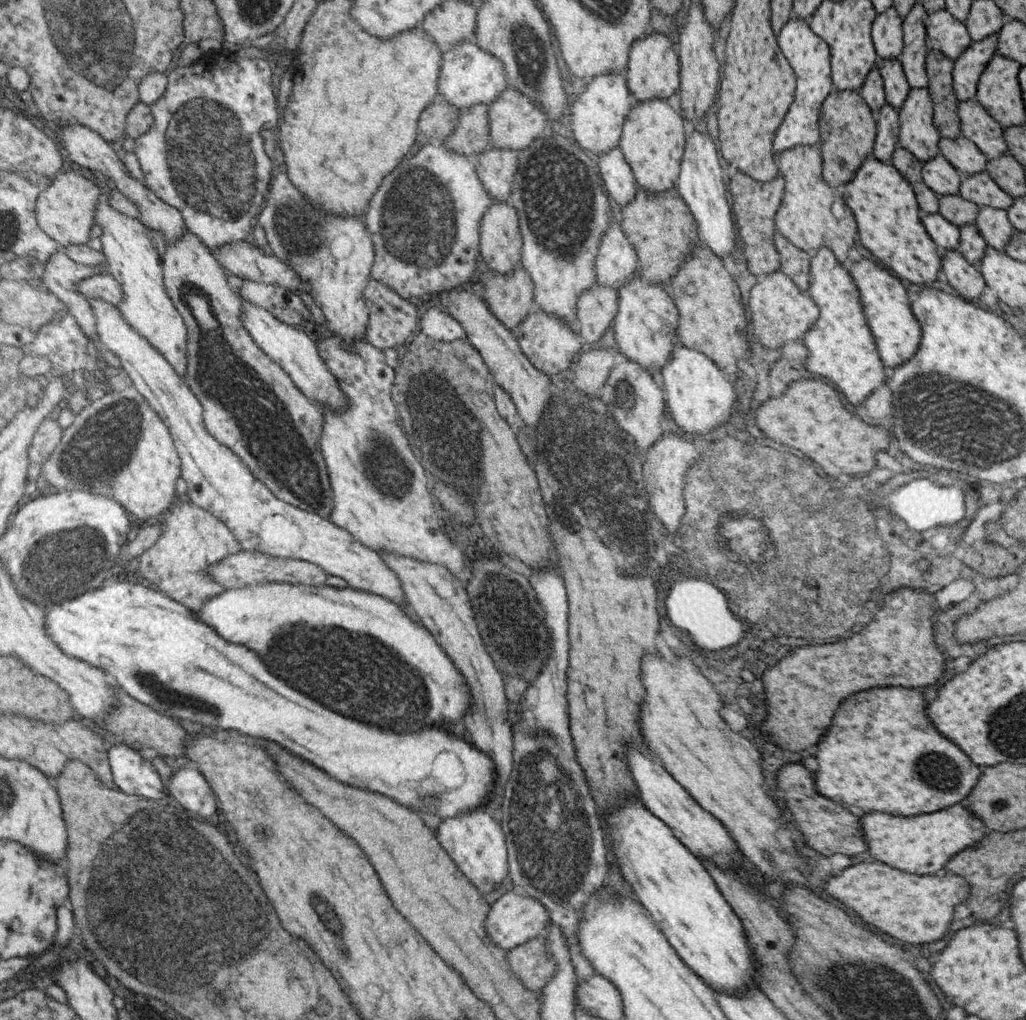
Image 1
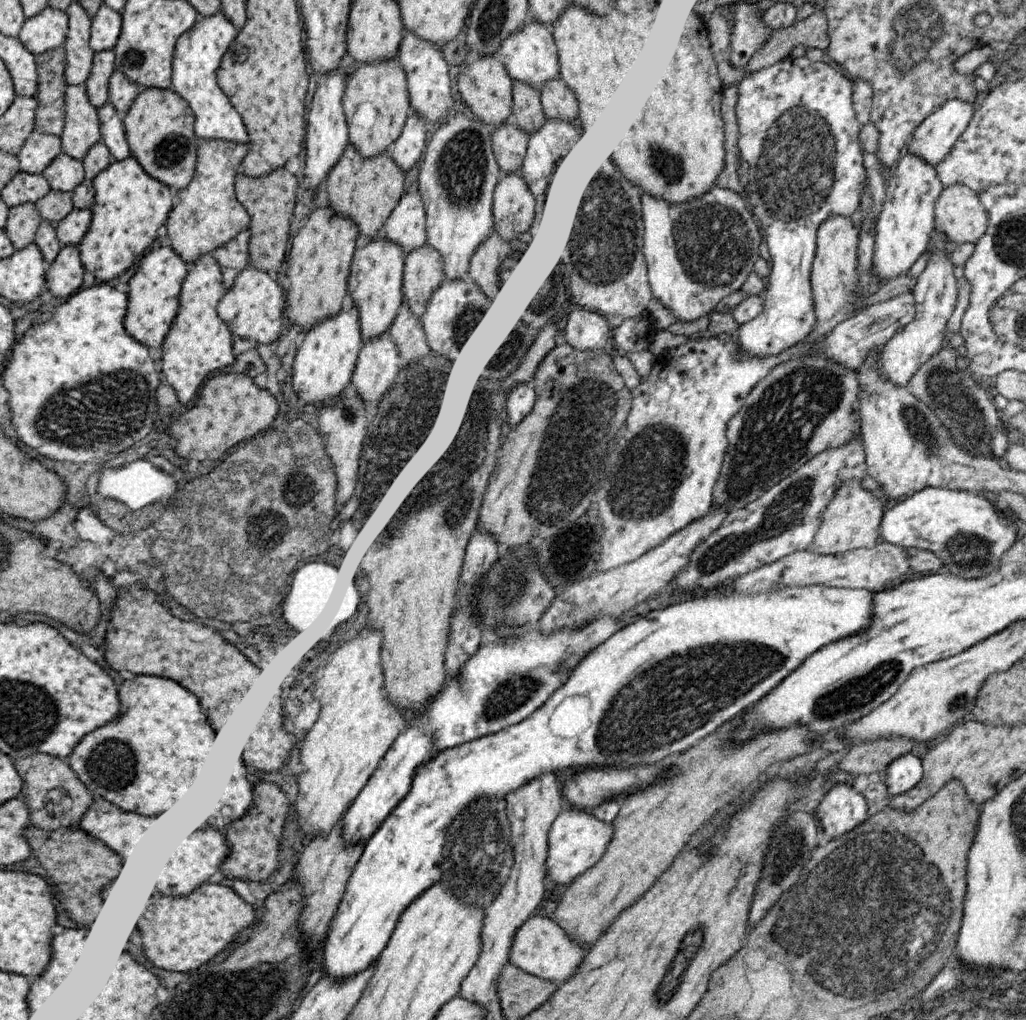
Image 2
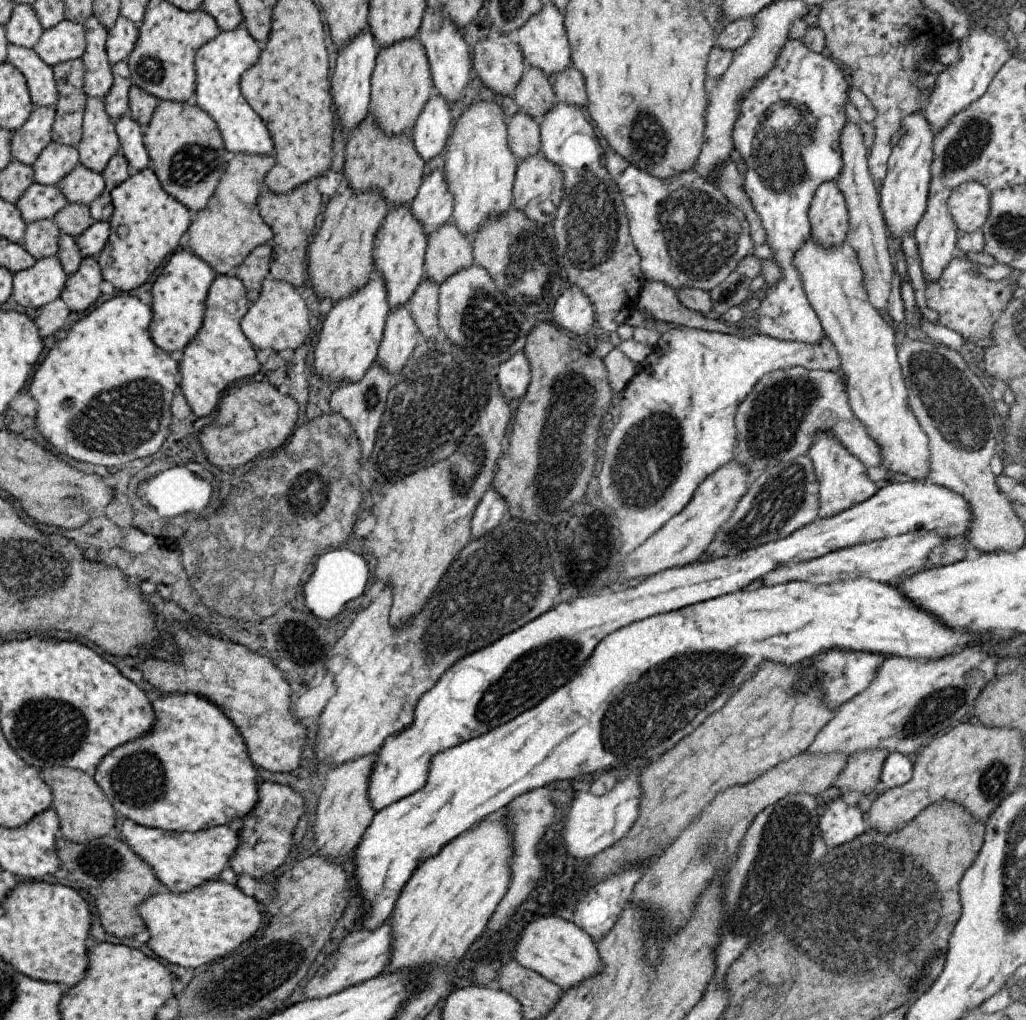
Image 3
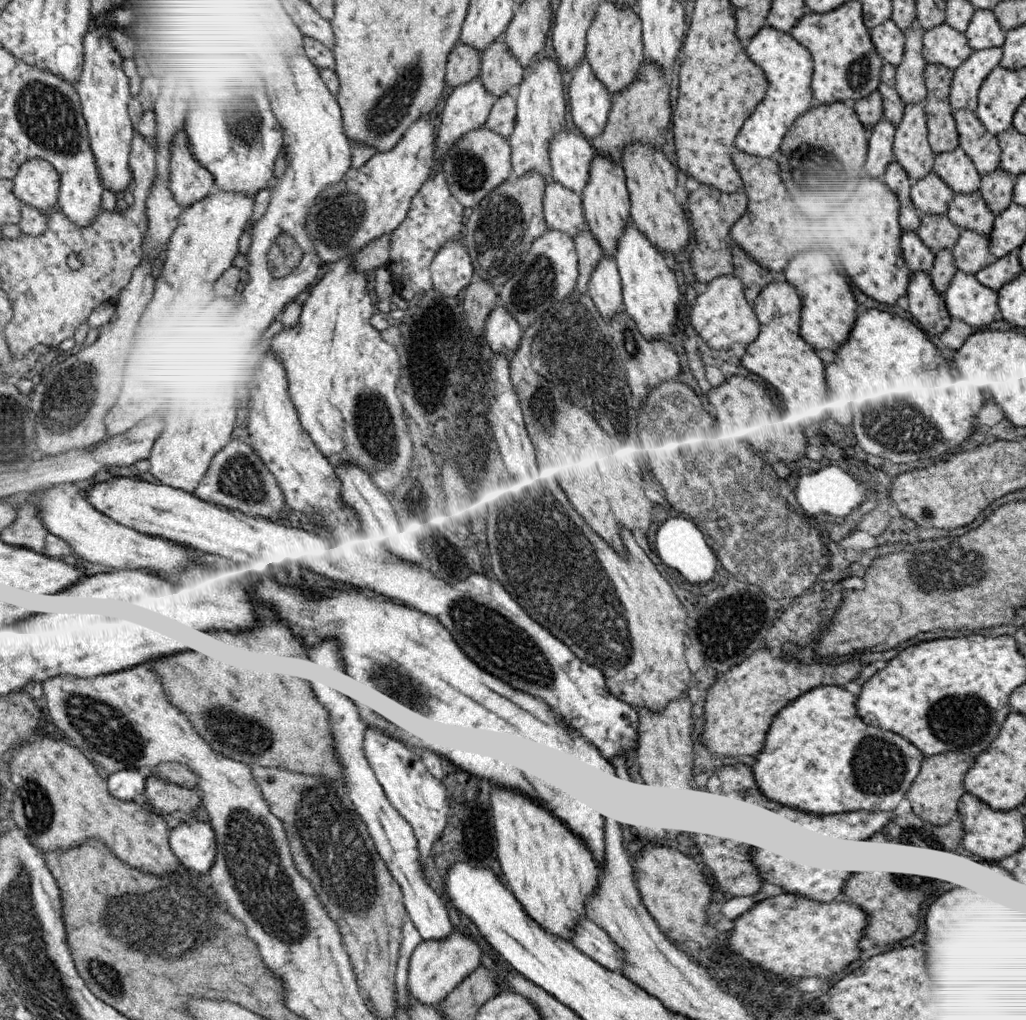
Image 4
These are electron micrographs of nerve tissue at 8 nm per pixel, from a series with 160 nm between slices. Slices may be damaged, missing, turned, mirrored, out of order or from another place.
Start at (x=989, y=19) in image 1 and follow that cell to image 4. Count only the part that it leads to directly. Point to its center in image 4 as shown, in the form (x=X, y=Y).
(x=983, y=32)

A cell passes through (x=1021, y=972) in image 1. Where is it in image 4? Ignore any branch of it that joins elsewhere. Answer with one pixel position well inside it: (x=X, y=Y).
(x=889, y=999)

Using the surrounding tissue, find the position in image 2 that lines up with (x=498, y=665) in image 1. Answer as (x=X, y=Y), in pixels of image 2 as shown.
(x=521, y=689)

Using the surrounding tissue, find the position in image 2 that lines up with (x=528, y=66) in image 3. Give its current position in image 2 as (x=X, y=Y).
(x=514, y=57)

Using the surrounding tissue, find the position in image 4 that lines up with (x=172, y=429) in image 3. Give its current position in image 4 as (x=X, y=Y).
(x=858, y=430)

